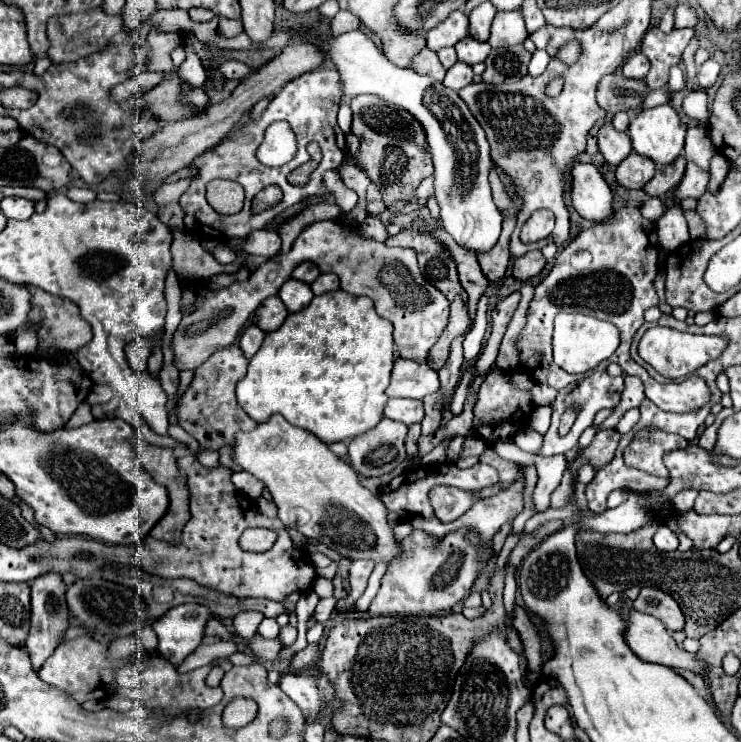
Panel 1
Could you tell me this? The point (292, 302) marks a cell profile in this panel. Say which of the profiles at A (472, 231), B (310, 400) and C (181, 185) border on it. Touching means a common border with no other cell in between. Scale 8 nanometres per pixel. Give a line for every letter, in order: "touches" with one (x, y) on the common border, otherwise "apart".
A: apart
B: touches (304, 308)
C: apart

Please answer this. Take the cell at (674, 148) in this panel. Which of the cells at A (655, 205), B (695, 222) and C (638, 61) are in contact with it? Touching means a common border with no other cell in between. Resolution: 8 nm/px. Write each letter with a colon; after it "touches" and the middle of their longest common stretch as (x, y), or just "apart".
A: apart
B: apart
C: apart

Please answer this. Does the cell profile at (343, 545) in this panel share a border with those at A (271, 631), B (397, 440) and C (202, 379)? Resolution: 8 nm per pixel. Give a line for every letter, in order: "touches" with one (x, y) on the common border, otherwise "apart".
A: apart
B: touches (354, 469)
C: touches (243, 430)

